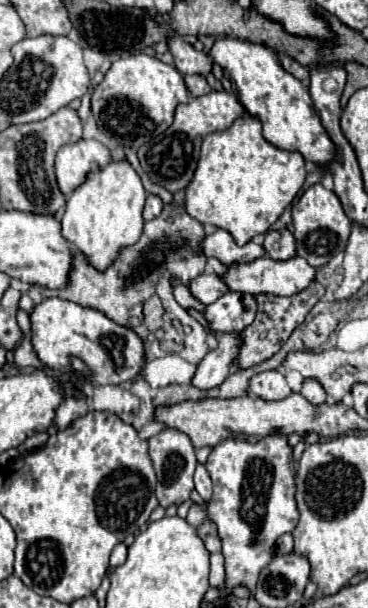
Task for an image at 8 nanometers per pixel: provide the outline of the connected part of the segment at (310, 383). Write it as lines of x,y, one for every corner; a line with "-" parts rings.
304,379
300,393
302,393
308,401
312,401
312,403
316,403
316,405
320,405
320,403
326,401
326,391
324,391
324,387
322,387
316,379

